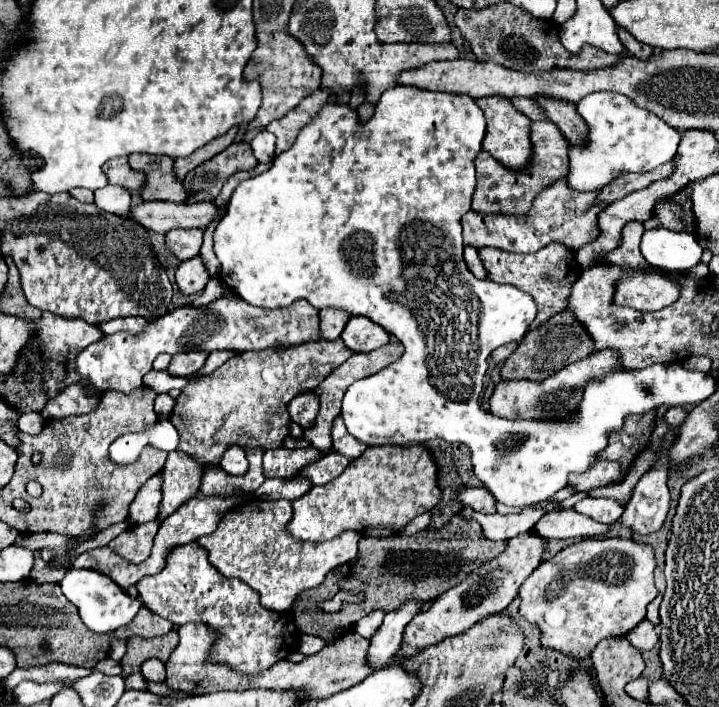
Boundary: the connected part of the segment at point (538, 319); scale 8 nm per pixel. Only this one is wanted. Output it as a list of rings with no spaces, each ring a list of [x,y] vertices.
[[[551,244],[541,248],[535,254],[511,254],[499,248],[481,248],[479,258],[487,270],[487,278],[501,284],[517,286],[519,290],[527,292],[535,304],[537,304],[537,316],[531,322],[529,330],[539,328],[543,322],[547,322],[551,316],[559,314],[567,306],[567,298],[571,294],[571,286],[579,276],[579,270],[575,266],[575,260],[569,260],[569,250],[559,244]]]

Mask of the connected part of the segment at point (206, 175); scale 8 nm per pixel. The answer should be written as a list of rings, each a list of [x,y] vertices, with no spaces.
[[[233,142],[229,148],[225,148],[223,152],[203,162],[201,166],[197,166],[185,176],[183,186],[185,186],[185,192],[189,194],[185,202],[191,202],[191,204],[213,202],[219,196],[223,182],[231,174],[239,170],[253,170],[257,164],[259,162],[255,160],[249,144]]]

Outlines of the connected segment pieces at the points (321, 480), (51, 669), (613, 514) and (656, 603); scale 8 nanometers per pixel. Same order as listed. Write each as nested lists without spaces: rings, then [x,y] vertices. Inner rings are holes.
[[[329,452],[327,456],[319,458],[317,462],[311,462],[305,468],[301,468],[291,480],[295,480],[295,478],[307,478],[307,480],[311,480],[313,486],[327,484],[333,478],[337,478],[347,468],[347,464],[349,464],[347,458],[343,458],[337,452]]]
[[[49,662],[43,666],[35,666],[35,668],[15,668],[5,680],[3,686],[7,690],[11,690],[13,686],[17,686],[23,680],[35,680],[35,682],[55,682],[55,680],[63,680],[63,678],[79,678],[81,676],[81,668],[69,666],[69,664],[59,664],[59,662]]]
[[[585,498],[579,504],[575,504],[575,510],[585,516],[591,516],[597,522],[605,522],[605,524],[617,522],[619,516],[623,514],[623,506],[607,498]]]
[[[659,592],[655,599],[647,606],[646,619],[648,619],[654,626],[660,623],[659,608],[663,598],[663,593]]]

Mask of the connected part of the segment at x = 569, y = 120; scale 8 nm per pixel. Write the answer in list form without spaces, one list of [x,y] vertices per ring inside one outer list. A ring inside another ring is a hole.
[[[537,98],[539,104],[547,110],[547,116],[553,124],[559,126],[559,130],[563,132],[563,136],[569,140],[569,144],[573,146],[583,146],[587,142],[587,134],[589,134],[589,126],[587,122],[579,116],[577,106],[569,104],[569,102],[559,102],[553,98]]]

